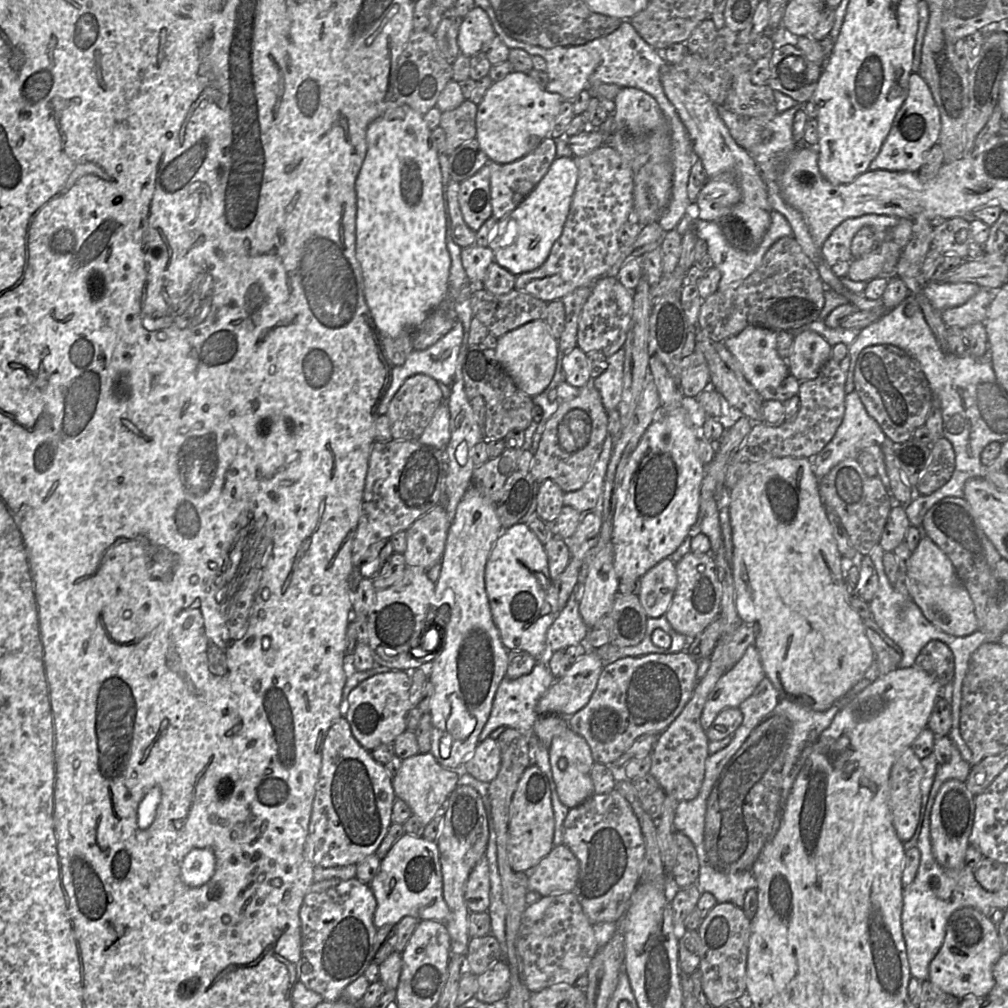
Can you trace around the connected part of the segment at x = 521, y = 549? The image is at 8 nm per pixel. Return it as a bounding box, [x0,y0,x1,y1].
[485,523,559,665]

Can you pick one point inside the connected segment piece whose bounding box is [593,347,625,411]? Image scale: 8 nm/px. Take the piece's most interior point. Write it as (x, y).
(609, 384)

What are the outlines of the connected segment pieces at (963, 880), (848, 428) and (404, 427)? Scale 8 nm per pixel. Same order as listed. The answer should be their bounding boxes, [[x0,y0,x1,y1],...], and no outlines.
[[901,742,1003,982],[809,391,890,492],[388,374,444,440]]

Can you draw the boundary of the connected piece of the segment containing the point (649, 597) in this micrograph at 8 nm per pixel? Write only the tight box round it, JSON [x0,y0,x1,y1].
[638,558,677,617]

